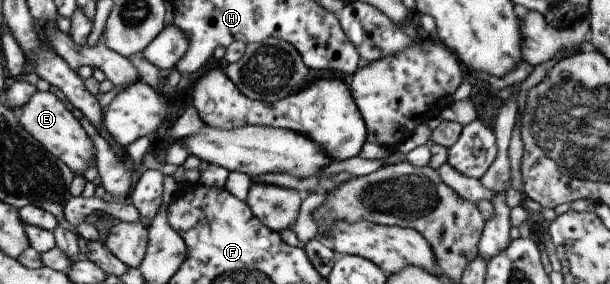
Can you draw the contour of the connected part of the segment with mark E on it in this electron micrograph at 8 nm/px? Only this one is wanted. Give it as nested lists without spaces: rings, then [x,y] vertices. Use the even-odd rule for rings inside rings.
[[[48,90],[37,91],[16,112],[21,126],[35,140],[38,140],[52,155],[62,160],[73,172],[83,174],[87,166],[95,163],[94,144],[85,132],[82,124],[65,107],[65,103],[57,99],[58,93]]]

